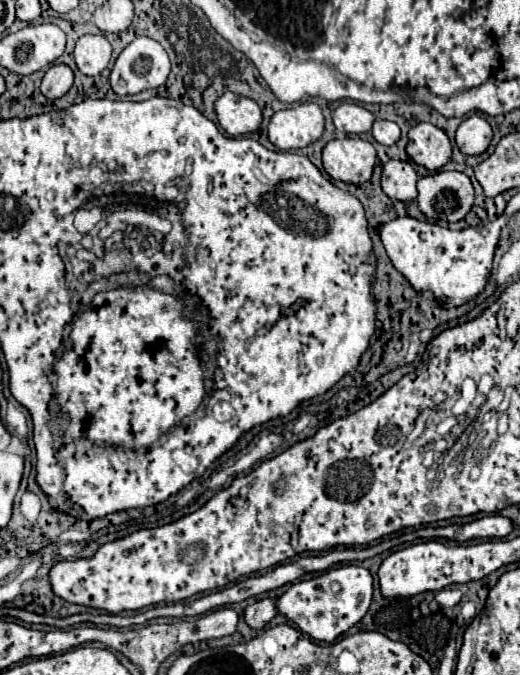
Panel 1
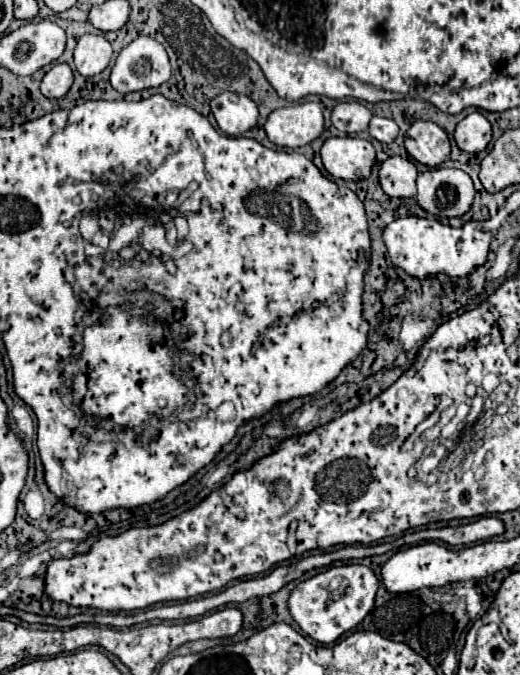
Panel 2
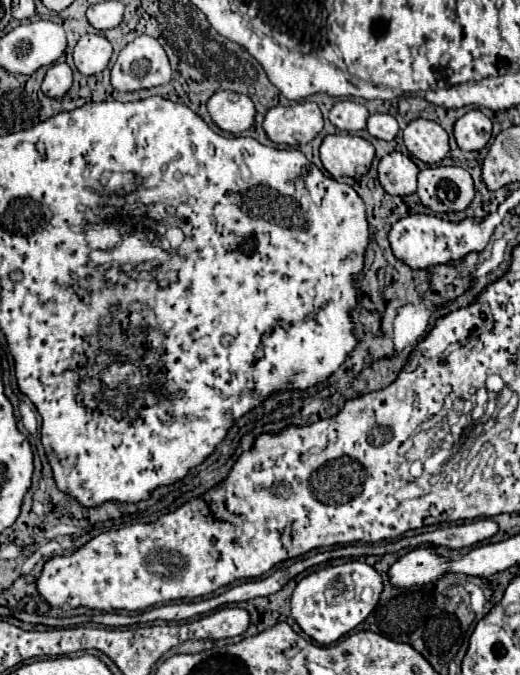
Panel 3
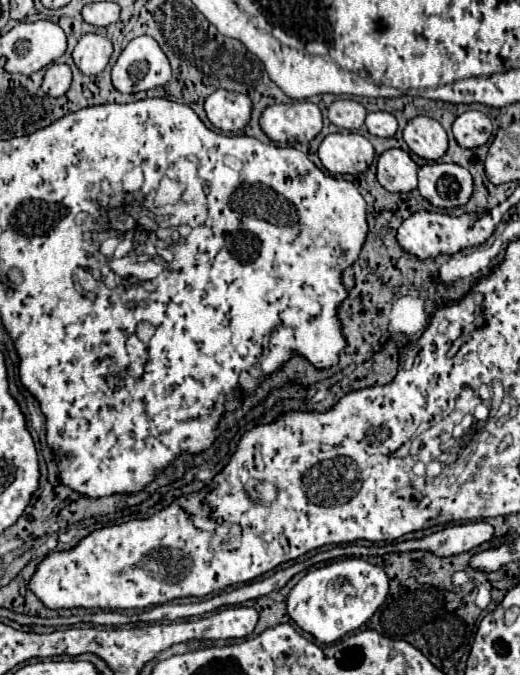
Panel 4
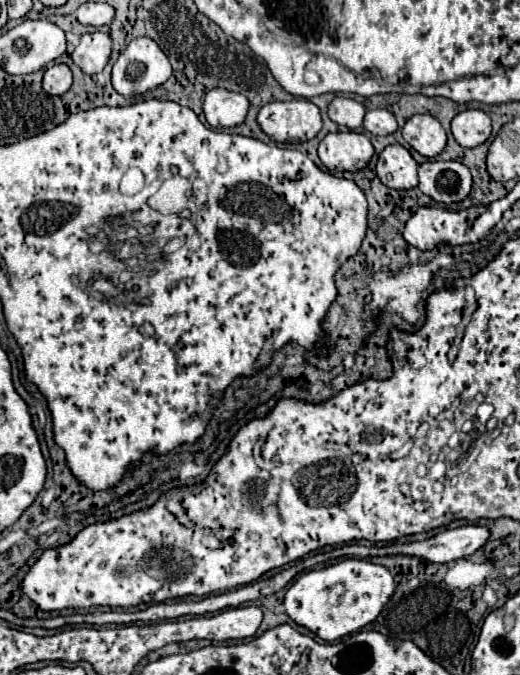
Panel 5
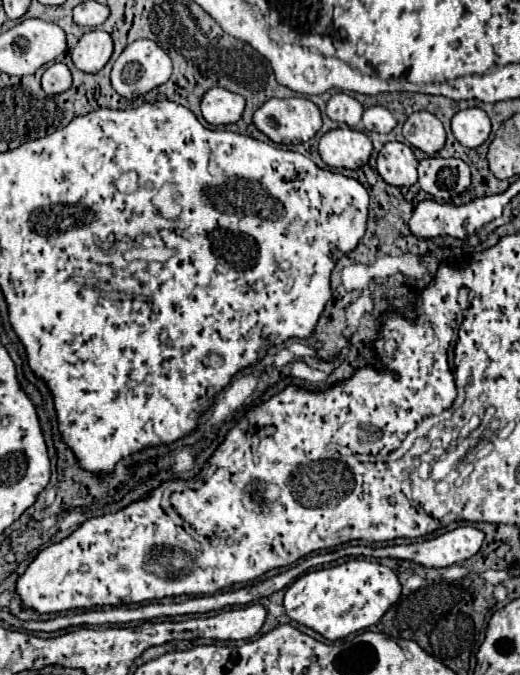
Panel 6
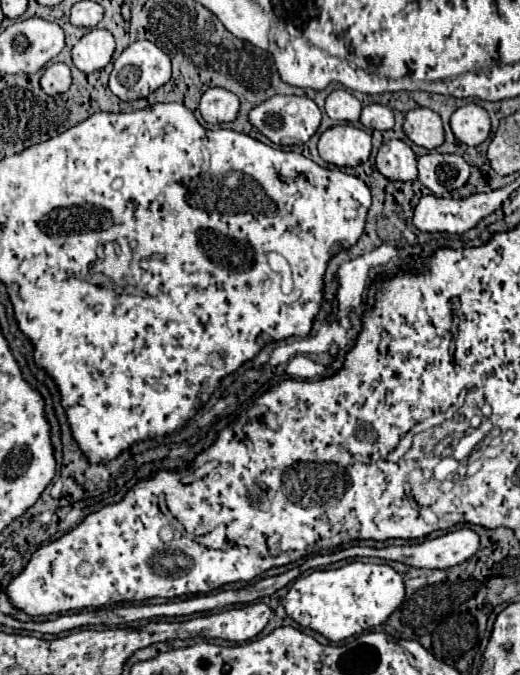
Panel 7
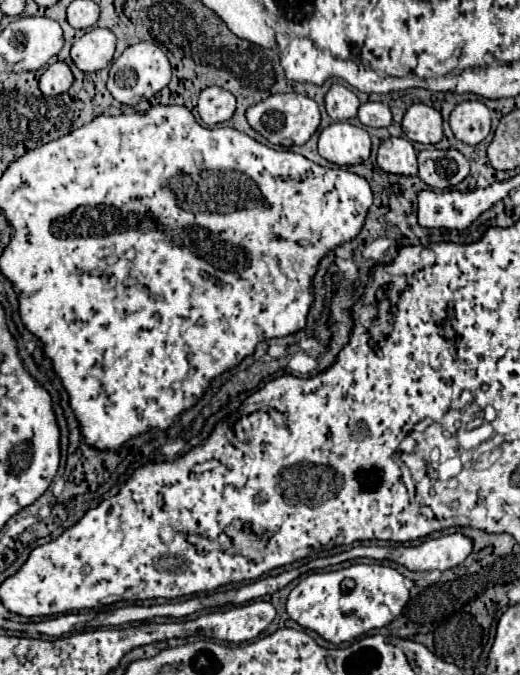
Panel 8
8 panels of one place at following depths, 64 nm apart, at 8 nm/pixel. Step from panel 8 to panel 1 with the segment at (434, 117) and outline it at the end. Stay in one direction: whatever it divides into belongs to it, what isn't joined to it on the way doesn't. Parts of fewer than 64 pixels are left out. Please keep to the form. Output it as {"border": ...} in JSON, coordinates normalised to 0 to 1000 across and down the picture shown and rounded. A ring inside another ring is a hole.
{"border":[[[827,181],[800,184],[785,196],[781,225],[792,240],[823,249],[827,255],[846,252],[869,231],[869,216],[862,201]]]}

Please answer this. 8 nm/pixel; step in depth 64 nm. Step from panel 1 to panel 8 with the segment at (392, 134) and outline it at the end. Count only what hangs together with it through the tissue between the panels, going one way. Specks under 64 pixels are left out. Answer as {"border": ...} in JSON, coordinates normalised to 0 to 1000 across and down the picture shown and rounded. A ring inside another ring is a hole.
{"border":[[[704,151],[688,163],[688,178],[700,187],[742,190],[742,187],[754,184],[754,169],[750,169],[750,160],[735,151]]]}

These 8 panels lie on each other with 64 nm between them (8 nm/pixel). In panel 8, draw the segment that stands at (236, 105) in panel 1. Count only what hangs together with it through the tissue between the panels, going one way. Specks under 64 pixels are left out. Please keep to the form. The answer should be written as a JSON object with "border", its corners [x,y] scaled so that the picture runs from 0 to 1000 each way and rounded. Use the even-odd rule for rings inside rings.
{"border":[[[400,127],[385,139],[381,166],[385,166],[385,175],[404,187],[442,178],[450,172],[450,163],[454,163],[454,145],[431,130]]]}

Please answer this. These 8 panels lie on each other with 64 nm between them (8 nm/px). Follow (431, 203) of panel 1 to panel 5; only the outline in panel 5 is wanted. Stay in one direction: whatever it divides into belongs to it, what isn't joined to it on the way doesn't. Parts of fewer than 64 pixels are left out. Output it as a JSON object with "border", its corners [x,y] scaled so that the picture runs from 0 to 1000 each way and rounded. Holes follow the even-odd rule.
{"border":[[[823,237],[808,243],[804,264],[804,279],[842,302],[888,299],[908,281],[904,252],[873,237]]]}

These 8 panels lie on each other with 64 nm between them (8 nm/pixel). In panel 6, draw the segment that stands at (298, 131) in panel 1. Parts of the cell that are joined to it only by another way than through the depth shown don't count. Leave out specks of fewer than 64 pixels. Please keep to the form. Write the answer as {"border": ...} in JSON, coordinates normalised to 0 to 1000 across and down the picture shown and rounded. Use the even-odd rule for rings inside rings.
{"border":[[[527,145],[492,163],[488,184],[531,213],[581,213],[615,193],[619,172],[592,145]]]}

